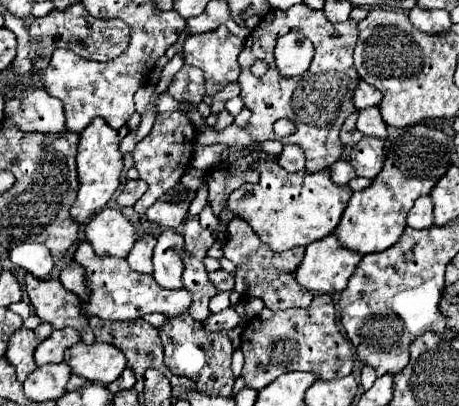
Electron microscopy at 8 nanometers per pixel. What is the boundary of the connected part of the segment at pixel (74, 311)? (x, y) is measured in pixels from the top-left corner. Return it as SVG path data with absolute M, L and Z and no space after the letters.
M26 274L26 294L40 320L52 324L54 328L72 326L78 330L82 342L94 342L94 334L88 326L88 320L82 316L78 296L68 292L58 280L50 278L42 282L32 274Z

